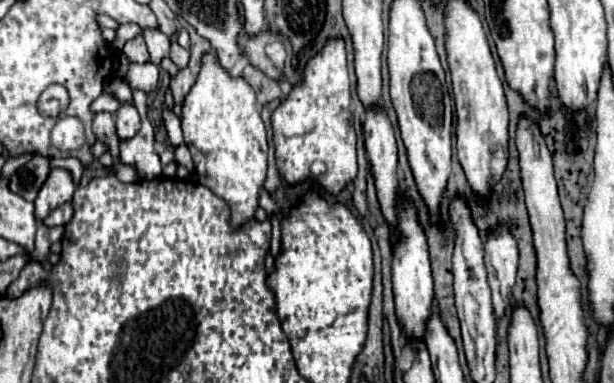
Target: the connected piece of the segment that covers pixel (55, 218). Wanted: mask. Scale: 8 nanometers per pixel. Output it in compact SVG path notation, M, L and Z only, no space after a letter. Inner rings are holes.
M67 202L63 208L53 210L53 212L51 212L43 222L45 222L47 226L63 226L63 224L67 224L69 218L73 216L73 204ZM63 208L65 208L65 210L63 210Z

